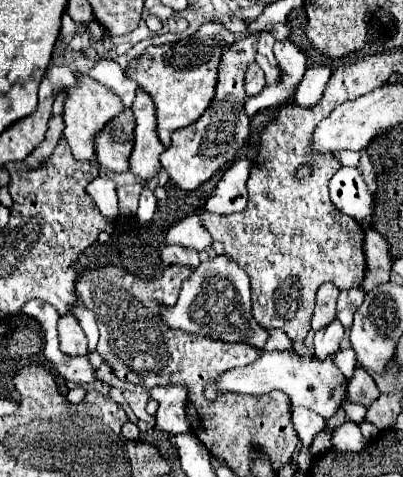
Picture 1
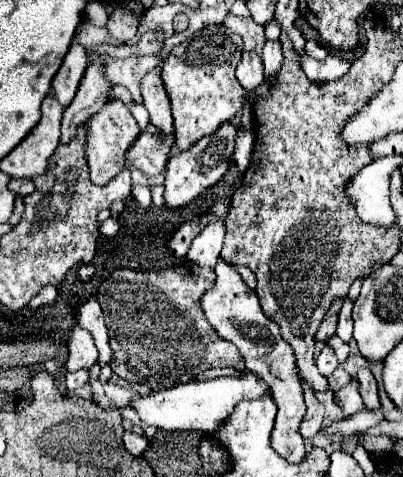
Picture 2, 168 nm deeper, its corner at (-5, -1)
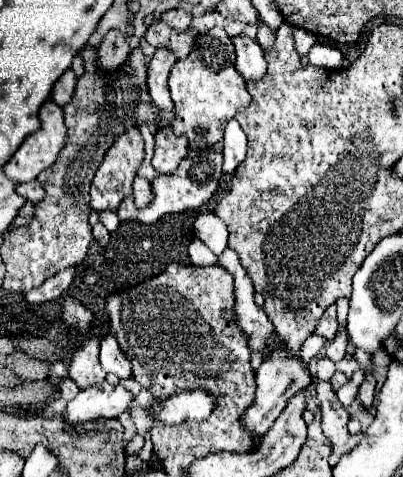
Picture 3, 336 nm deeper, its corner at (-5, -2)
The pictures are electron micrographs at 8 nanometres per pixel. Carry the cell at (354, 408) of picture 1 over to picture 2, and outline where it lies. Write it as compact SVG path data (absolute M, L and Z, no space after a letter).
M352 380L352 382L348 382L344 388L340 388L340 390L334 394L334 398L336 398L336 404L338 404L348 416L364 410L364 402L362 402L362 398L360 398L360 394L358 394L358 384L356 384L356 380Z

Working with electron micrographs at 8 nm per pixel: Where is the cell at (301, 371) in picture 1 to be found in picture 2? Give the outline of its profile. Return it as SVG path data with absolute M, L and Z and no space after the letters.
M90 370L90 384L94 390L92 400L98 402L104 408L120 408L132 404L140 418L148 426L164 428L164 430L202 430L202 432L214 432L234 410L234 406L242 400L256 400L268 394L270 386L258 378L252 372L244 372L242 376L220 376L220 378L210 378L204 382L186 382L178 384L166 390L156 390L150 392L148 396L140 396L128 388L120 388L114 384L100 384L96 380L98 370Z

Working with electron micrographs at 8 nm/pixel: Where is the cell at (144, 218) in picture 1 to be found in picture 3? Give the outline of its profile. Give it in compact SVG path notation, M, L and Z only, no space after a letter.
M48 99L42 107L40 107L40 121L42 121L42 129L28 135L24 139L24 143L18 147L18 151L10 157L10 161L2 167L2 171L12 177L18 183L26 183L36 179L44 169L48 169L50 165L54 165L54 161L58 159L58 153L64 149L66 145L66 125L64 125L64 111L62 107L58 107L52 99Z

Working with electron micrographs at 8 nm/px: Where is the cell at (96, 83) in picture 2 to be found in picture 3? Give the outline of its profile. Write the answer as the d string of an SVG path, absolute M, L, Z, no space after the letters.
M112 29L104 35L98 47L98 65L102 71L114 71L118 65L126 61L128 53L130 53L130 45L126 41L126 35Z

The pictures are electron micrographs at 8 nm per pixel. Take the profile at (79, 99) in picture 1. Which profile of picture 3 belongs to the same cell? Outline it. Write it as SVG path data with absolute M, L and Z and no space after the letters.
M128 129L128 133L120 135L112 149L108 149L94 181L92 181L92 187L90 187L90 205L92 209L110 209L110 211L118 211L120 203L132 195L132 181L142 165L142 159L144 159L144 139L140 135L138 129Z

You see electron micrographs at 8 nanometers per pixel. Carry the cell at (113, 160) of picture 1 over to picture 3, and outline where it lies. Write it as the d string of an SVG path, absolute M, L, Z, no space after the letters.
M170 127L158 129L154 157L152 157L152 165L158 173L168 175L176 171L176 167L186 155L188 155L188 139L174 135Z

